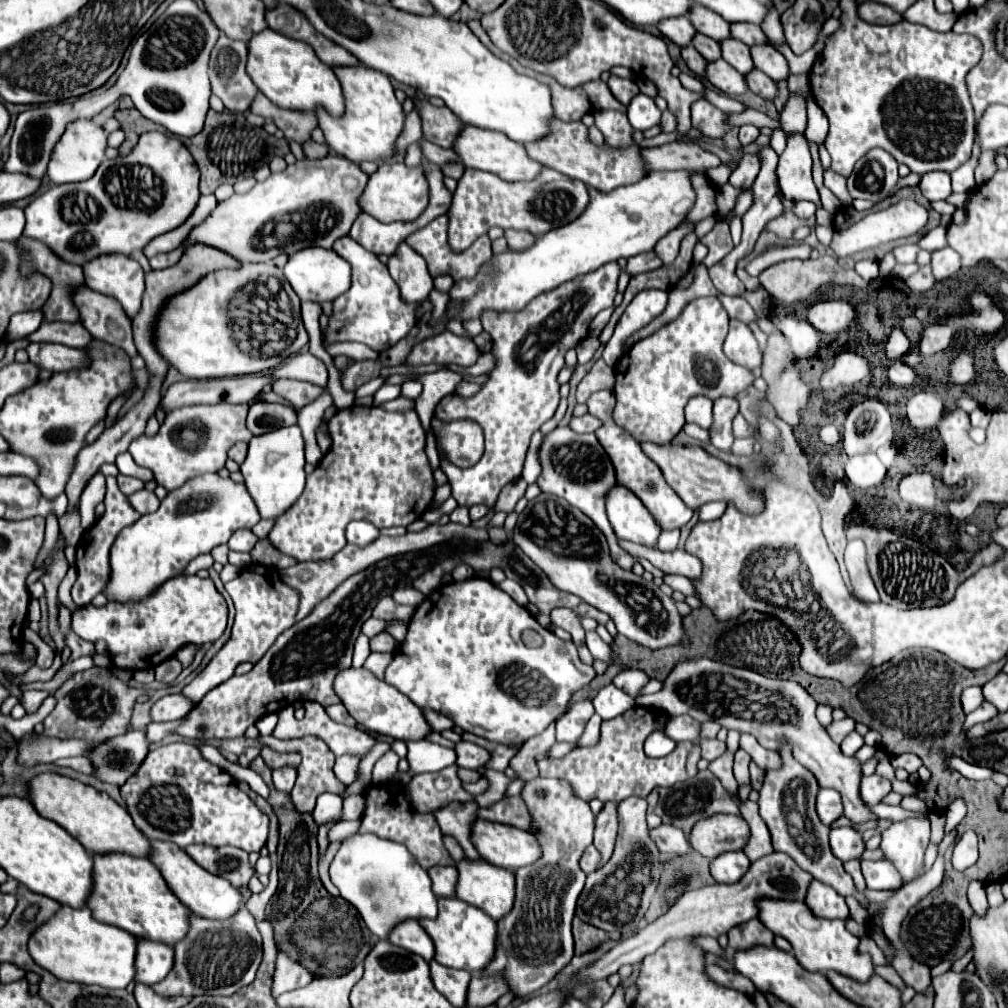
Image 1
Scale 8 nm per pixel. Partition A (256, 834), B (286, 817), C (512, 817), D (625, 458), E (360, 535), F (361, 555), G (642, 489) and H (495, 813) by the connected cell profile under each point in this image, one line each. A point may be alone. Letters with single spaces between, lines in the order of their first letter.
A
B
C H
D G
E
F

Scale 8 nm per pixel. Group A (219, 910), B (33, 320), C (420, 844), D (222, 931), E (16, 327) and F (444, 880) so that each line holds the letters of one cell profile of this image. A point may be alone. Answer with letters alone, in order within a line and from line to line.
A
B E
C
D
F

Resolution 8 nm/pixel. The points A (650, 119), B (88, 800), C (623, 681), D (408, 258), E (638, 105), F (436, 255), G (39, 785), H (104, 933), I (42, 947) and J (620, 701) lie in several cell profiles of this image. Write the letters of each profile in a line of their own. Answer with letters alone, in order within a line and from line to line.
A E
B G
C
D
F
H I
J

